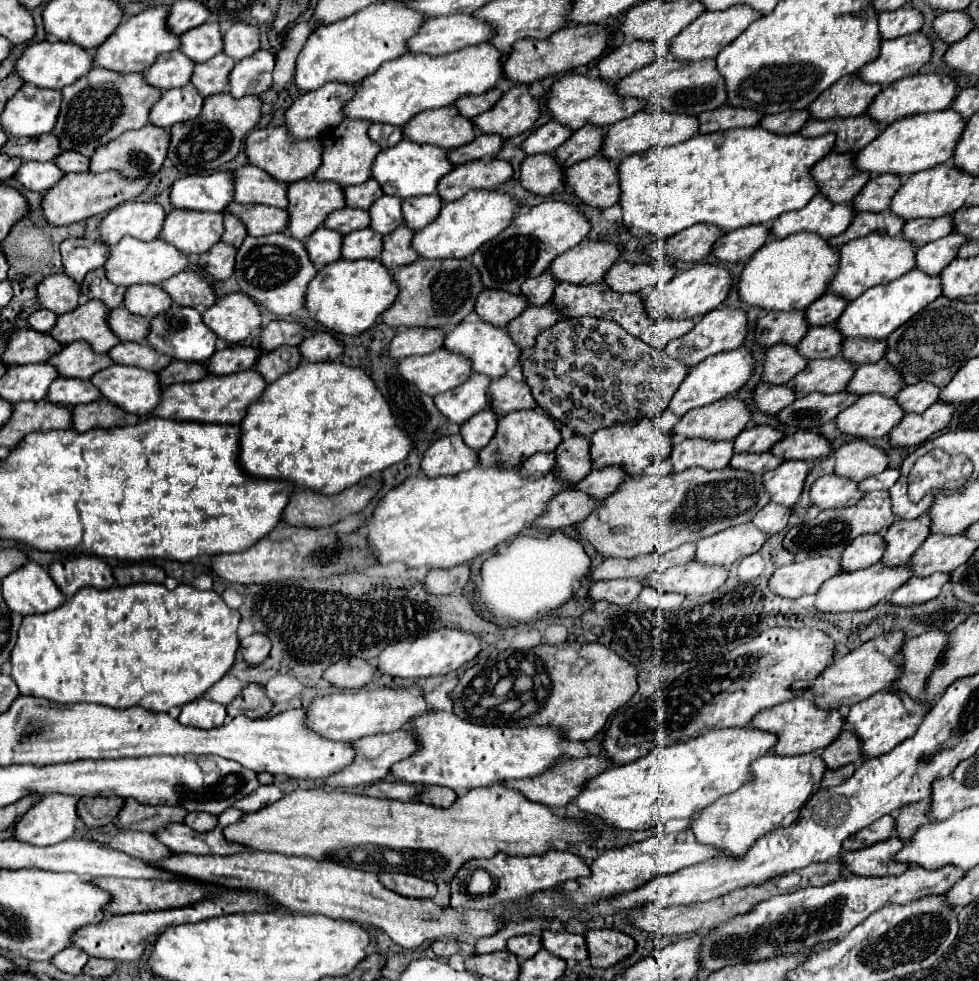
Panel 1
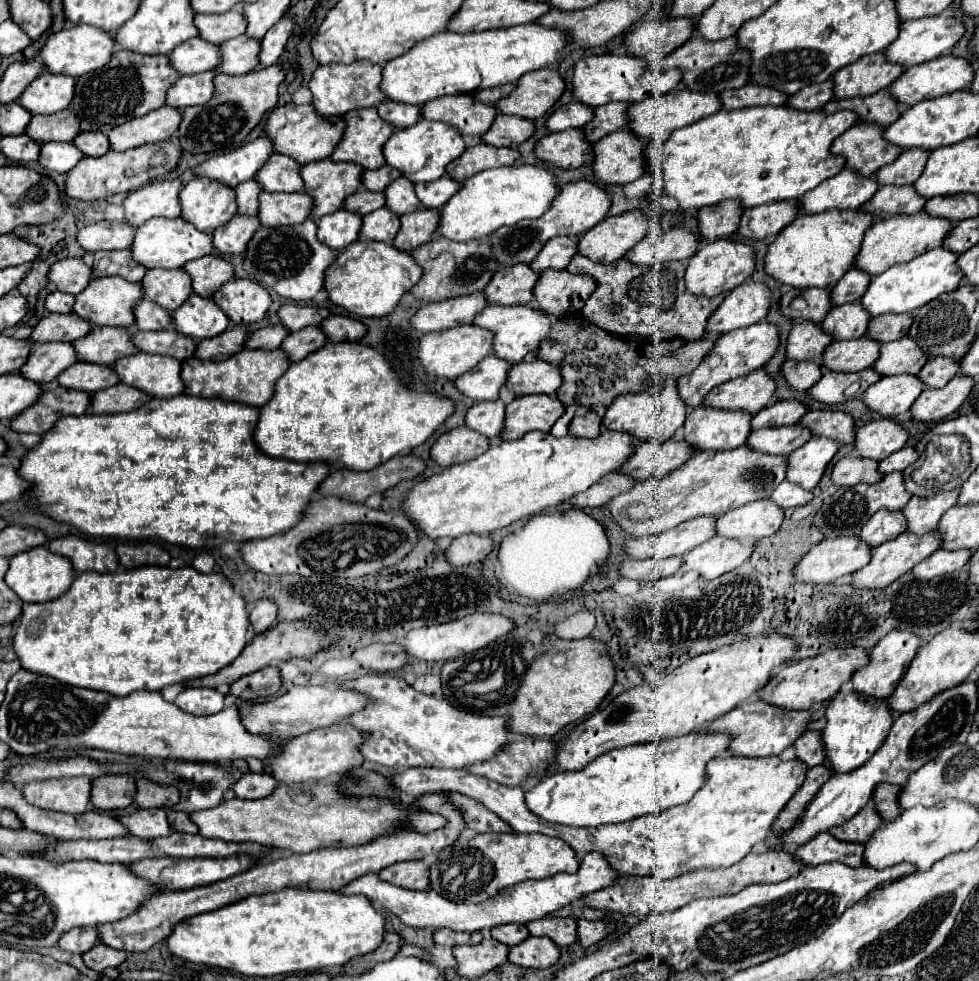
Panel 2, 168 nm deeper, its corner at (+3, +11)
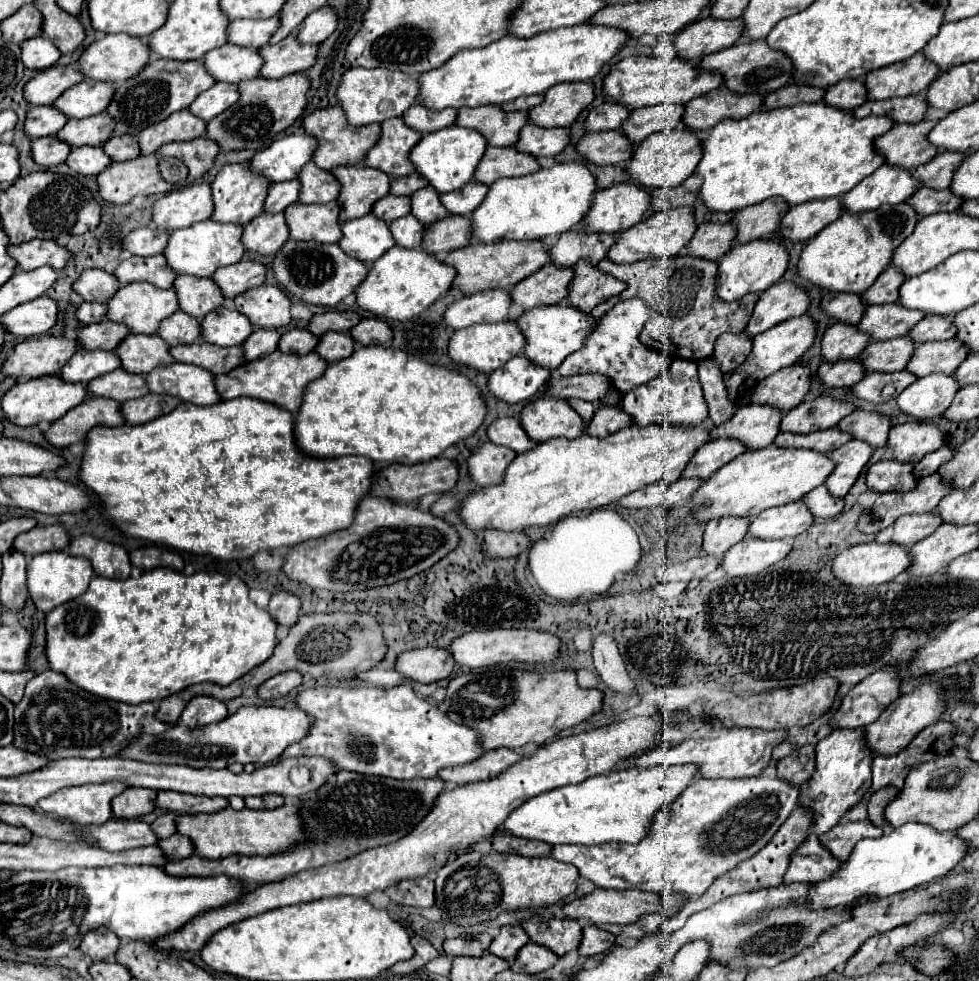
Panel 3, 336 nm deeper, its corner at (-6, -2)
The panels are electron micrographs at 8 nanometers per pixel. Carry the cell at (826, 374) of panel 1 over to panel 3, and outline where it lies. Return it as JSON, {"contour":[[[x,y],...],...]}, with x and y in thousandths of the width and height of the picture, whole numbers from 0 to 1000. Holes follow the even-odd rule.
{"contour":[[[915,344],[899,350],[889,350],[880,360],[878,360],[878,370],[880,374],[897,380],[911,380],[911,378],[921,378],[934,358],[934,350],[927,344]]]}

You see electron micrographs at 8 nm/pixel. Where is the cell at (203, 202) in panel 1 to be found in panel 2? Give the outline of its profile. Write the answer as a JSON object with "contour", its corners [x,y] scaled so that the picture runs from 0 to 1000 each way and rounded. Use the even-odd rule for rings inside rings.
{"contour":[[[265,139],[258,145],[252,145],[250,149],[224,157],[201,169],[197,175],[201,179],[213,179],[218,183],[224,183],[234,190],[242,190],[254,181],[258,181],[275,163],[275,157],[279,157],[279,145],[273,139]]]}

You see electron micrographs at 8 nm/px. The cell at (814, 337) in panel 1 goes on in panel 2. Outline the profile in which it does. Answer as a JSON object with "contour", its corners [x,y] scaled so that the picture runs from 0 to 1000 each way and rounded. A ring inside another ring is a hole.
{"contour":[[[867,308],[861,312],[853,312],[843,324],[841,334],[853,343],[853,347],[869,347],[884,343],[888,334],[888,318],[879,312],[879,308]]]}

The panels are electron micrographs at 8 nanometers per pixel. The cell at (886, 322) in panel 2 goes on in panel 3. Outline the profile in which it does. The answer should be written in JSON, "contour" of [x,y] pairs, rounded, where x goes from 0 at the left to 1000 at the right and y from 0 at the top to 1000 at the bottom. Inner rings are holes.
{"contour":[[[946,321],[940,329],[936,329],[927,344],[934,346],[936,352],[946,348],[958,348],[958,346],[972,346],[977,341],[977,333],[972,331],[972,323],[958,323],[958,321]],[[968,341],[968,344],[958,344]]]}

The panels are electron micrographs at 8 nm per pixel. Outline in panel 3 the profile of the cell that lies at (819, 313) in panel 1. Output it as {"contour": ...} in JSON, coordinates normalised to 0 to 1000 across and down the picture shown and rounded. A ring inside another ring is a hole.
{"contour":[[[907,272],[889,295],[885,295],[880,299],[880,307],[887,311],[903,311],[903,309],[915,309],[917,305],[917,293],[921,291],[925,282],[915,274],[915,272]]]}

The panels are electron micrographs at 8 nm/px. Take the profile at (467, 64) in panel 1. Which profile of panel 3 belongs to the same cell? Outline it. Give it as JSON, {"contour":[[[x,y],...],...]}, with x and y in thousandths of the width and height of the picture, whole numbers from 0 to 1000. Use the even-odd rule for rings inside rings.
{"contour":[[[603,23],[578,30],[550,34],[541,40],[513,38],[492,50],[476,50],[462,56],[451,68],[427,76],[429,105],[441,113],[456,109],[513,107],[537,97],[554,97],[564,87],[576,83],[601,83],[639,42],[639,36],[627,28],[607,28]]]}

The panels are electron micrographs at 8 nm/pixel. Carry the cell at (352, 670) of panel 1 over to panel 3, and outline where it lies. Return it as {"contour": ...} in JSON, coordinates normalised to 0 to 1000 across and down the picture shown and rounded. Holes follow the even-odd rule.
{"contour":[[[435,660],[431,664],[413,664],[411,668],[407,668],[407,676],[402,678],[402,682],[415,692],[441,696],[456,692],[462,686],[464,678],[466,676],[460,672],[458,664]]]}

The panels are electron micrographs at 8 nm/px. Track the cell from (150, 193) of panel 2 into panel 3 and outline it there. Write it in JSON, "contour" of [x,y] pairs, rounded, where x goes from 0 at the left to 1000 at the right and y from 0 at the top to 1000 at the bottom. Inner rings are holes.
{"contour":[[[200,187],[174,195],[157,205],[155,229],[168,235],[194,231],[217,219],[217,195],[212,187]]]}

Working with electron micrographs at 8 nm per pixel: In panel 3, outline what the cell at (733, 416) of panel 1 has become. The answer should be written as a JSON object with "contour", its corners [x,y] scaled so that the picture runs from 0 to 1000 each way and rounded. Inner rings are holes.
{"contour":[[[813,370],[778,386],[764,403],[764,411],[787,415],[791,413],[801,421],[811,417],[819,409],[819,405],[825,401],[825,394],[827,394],[827,376]]]}

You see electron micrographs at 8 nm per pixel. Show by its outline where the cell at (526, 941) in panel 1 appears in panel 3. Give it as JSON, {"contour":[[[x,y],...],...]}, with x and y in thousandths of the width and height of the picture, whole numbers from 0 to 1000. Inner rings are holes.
{"contour":[[[527,943],[527,945],[513,945],[511,947],[511,953],[503,959],[503,963],[498,965],[501,971],[517,978],[517,980],[523,980],[527,978],[529,969],[541,959],[541,955],[537,953],[537,949]]]}

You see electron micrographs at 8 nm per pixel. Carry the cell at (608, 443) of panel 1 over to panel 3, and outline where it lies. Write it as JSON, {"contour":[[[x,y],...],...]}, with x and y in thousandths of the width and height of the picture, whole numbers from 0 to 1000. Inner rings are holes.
{"contour":[[[688,365],[682,378],[668,384],[666,388],[641,399],[635,407],[635,417],[646,425],[646,433],[686,433],[686,435],[707,435],[723,427],[723,413],[717,403],[717,394],[711,380],[711,370]]]}

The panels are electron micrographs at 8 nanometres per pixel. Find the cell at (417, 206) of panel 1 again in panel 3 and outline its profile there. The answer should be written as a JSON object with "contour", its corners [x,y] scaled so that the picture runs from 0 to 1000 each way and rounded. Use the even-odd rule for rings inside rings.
{"contour":[[[480,185],[476,191],[472,191],[468,195],[449,199],[449,205],[451,205],[451,209],[456,211],[456,215],[460,219],[476,219],[478,221],[492,207],[496,197],[498,197],[496,189]],[[464,215],[480,215],[480,217],[464,217]]]}

